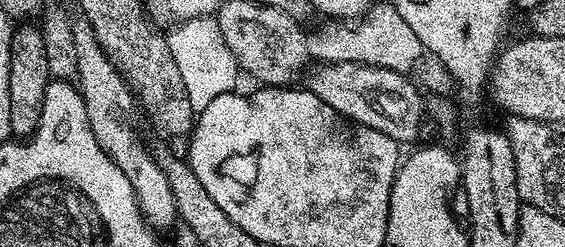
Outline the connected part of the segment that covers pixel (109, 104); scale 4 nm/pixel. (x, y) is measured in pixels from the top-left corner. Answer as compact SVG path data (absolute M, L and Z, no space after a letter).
M79 17L71 24L72 39L77 53L77 86L83 96L85 113L89 117L89 125L93 129L93 137L97 137L97 145L105 149L105 153L125 173L129 185L135 191L135 200L143 214L143 220L153 229L176 226L175 202L173 189L169 189L169 181L165 181L165 173L157 165L151 155L151 147L143 144L143 139L131 128L131 111L137 107L135 92L123 80L123 74L109 61L109 57L101 49L95 39L89 21Z

